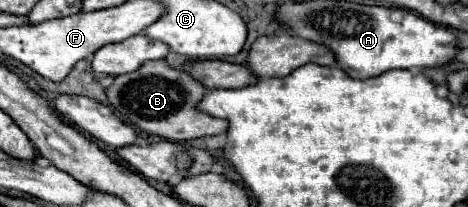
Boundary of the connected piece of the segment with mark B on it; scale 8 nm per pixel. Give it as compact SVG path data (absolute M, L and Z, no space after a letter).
M161 61L143 63L137 71L115 77L113 85L107 87L105 93L113 109L123 119L149 135L159 135L169 141L189 141L205 135L219 135L227 129L227 121L215 119L195 109L197 101L205 95L205 87L191 79L191 75L171 69Z

